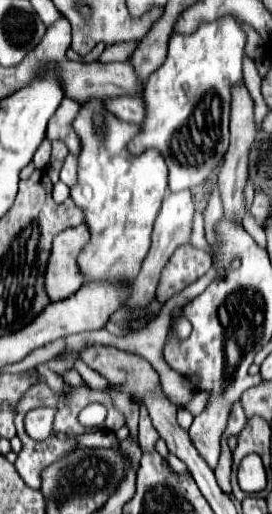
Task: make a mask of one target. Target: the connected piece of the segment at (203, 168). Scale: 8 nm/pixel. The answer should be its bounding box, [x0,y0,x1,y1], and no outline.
[128,16,246,192]

